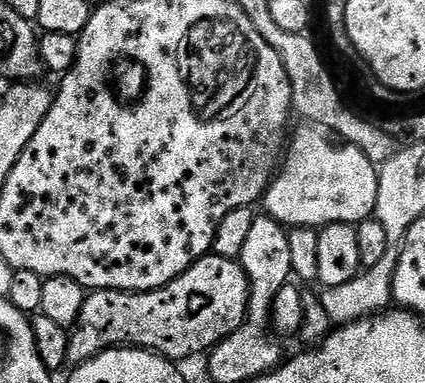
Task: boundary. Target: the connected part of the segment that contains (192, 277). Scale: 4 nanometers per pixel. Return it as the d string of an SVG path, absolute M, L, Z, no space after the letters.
M206 255L199 258L186 273L179 275L162 289L152 289L150 293L124 293L114 289L90 292L83 303L83 311L69 334L68 364L76 367L103 351L122 347L147 349L181 363L184 357L193 357L196 353L208 354L245 322L248 311L249 280L240 264L226 257Z

